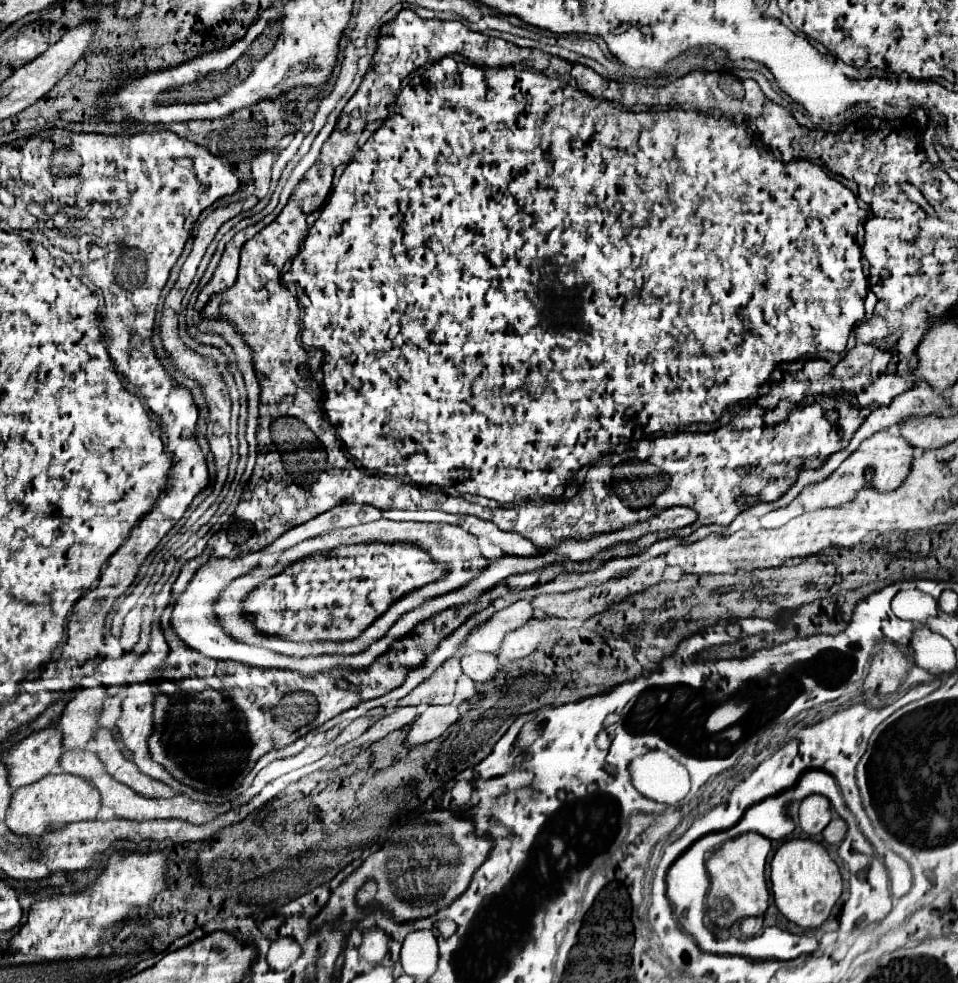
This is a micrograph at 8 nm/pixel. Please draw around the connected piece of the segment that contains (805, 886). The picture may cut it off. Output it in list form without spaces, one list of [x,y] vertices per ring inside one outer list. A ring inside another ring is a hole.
[[[789,840],[771,860],[771,890],[775,906],[789,922],[801,926],[803,930],[815,930],[827,920],[831,908],[841,896],[841,874],[821,844],[813,840]],[[819,902],[825,904],[823,914],[815,912],[815,904]]]

